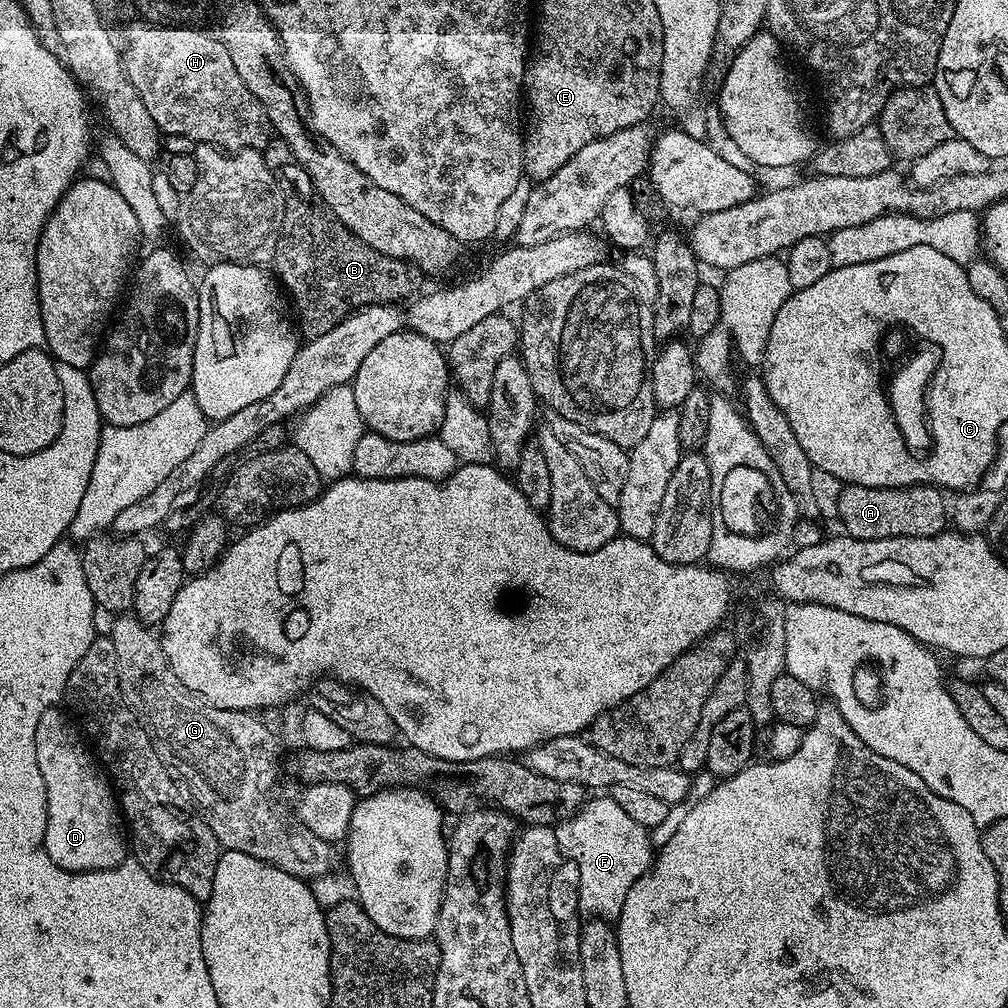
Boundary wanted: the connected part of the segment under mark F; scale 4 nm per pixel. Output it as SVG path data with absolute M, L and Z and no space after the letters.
M610 795L597 796L600 796L597 800L589 799L582 805L580 811L568 819L566 826L557 827L555 833L558 846L576 865L580 875L581 913L615 922L620 918L626 894L630 894L630 886L651 868L654 845L649 829L636 824Z

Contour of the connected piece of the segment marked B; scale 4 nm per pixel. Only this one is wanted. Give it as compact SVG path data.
M300 188L290 192L274 261L274 272L283 291L292 295L299 331L303 335L305 332L308 340L326 334L326 330L334 330L338 322L357 308L368 304L395 305L400 302L396 300L407 301L421 291L422 273L415 264L390 258L366 246L362 238L338 222L333 212L312 200L307 200Z

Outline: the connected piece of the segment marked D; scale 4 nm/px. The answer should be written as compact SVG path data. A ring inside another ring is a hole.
M59 707L47 708L42 718L38 718L38 730L34 734L38 770L42 770L42 782L46 782L48 813L44 849L52 861L67 872L116 868L130 852L117 793L89 745L68 740L64 727L69 717L60 711Z

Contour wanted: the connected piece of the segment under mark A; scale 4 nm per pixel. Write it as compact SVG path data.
M928 482L913 488L875 488L850 484L841 490L838 498L838 520L844 523L843 531L856 540L882 538L926 538L937 536L950 524L950 508L944 504L945 493Z

